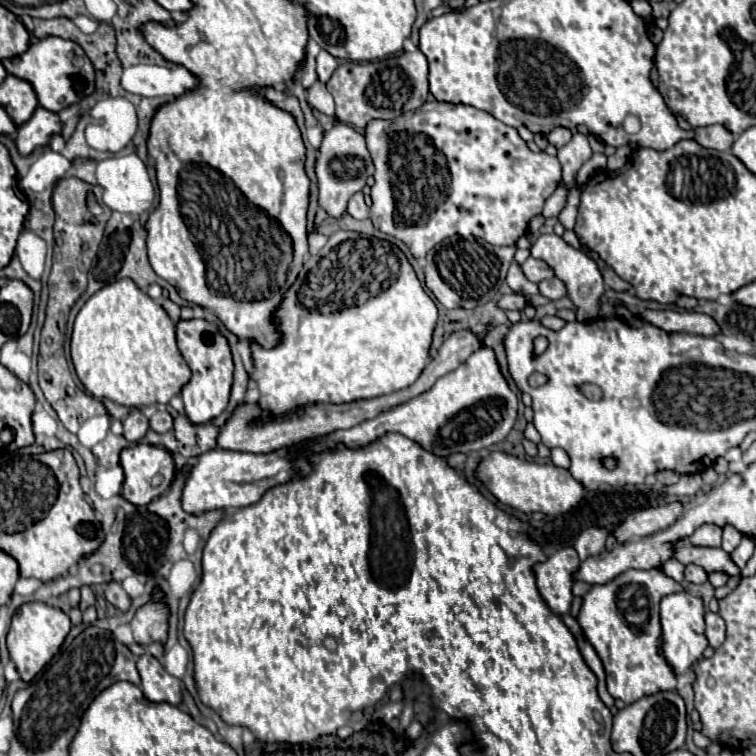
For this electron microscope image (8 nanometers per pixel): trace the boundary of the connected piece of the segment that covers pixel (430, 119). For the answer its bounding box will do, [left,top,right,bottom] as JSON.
[366,100,562,260]

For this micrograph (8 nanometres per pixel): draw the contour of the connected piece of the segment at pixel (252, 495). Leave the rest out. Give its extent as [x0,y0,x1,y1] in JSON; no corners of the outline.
[182,448,310,516]

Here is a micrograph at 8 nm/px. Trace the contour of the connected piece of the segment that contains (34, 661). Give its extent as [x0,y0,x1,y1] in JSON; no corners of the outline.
[8,602,72,682]

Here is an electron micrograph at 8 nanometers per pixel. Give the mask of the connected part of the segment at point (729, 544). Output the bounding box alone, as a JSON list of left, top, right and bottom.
[722,526,742,554]

